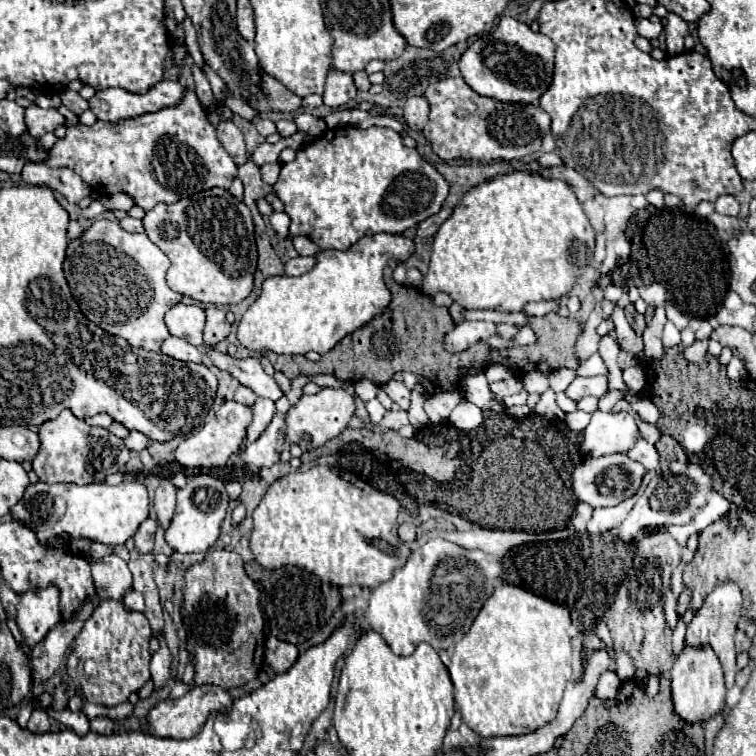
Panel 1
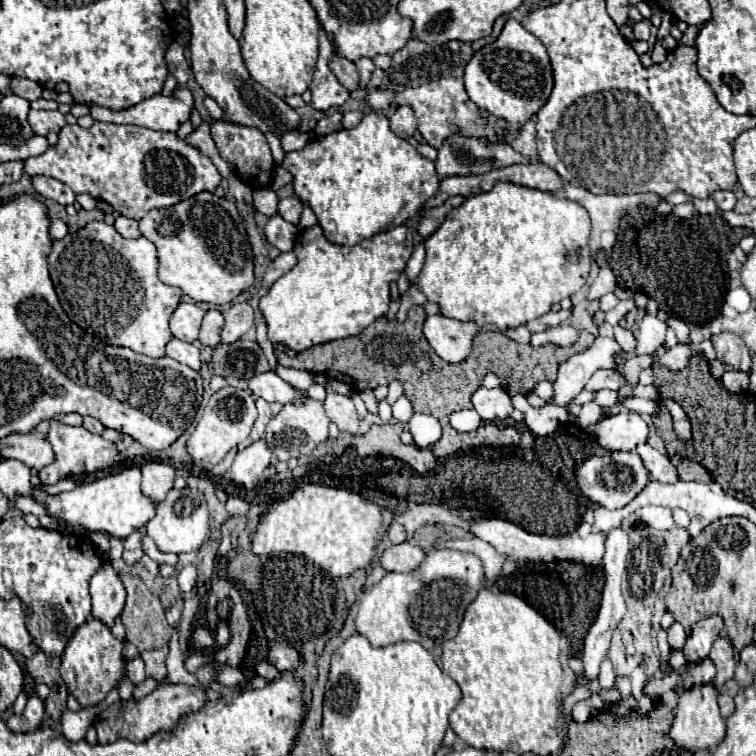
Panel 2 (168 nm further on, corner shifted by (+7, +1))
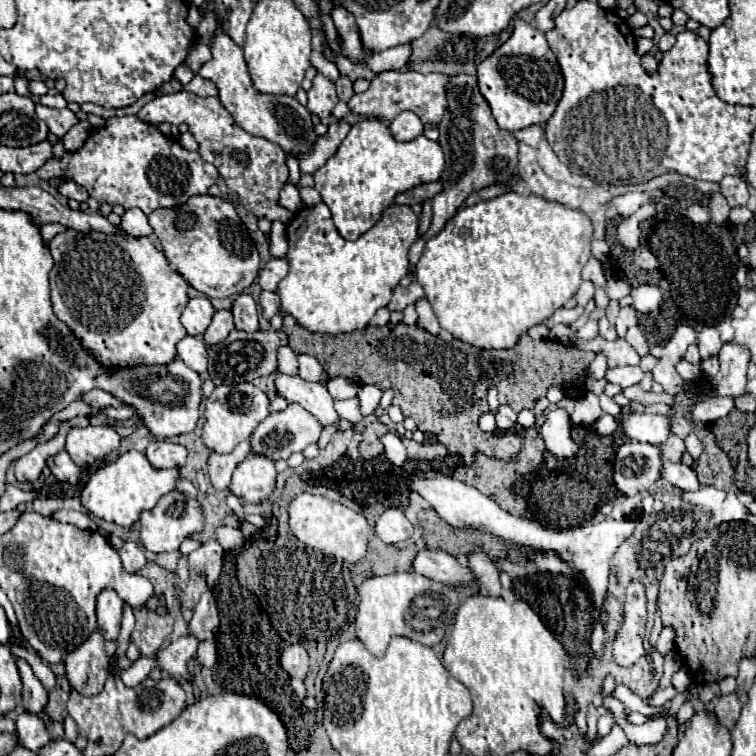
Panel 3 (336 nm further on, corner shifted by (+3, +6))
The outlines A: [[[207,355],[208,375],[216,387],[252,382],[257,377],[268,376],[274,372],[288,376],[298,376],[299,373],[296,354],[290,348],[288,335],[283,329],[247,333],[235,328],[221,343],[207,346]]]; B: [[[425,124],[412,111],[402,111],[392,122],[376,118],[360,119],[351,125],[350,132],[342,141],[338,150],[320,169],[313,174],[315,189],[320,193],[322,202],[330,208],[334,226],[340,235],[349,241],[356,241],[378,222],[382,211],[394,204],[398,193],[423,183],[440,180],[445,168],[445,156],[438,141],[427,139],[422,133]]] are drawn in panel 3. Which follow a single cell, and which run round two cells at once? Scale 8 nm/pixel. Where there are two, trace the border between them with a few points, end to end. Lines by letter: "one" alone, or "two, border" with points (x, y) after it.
A: two, border (288, 346), (283, 345), (276, 353), (277, 371)
B: two, border (388, 123), (387, 129), (396, 140), (406, 142), (420, 134), (422, 135)

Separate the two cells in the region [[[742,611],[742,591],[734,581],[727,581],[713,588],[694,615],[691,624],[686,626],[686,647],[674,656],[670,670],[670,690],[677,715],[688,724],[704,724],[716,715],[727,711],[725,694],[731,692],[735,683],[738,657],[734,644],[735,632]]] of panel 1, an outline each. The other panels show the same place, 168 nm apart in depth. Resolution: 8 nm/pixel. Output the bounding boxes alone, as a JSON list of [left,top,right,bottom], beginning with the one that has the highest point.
[[685,581,742,692],[670,646,727,724]]

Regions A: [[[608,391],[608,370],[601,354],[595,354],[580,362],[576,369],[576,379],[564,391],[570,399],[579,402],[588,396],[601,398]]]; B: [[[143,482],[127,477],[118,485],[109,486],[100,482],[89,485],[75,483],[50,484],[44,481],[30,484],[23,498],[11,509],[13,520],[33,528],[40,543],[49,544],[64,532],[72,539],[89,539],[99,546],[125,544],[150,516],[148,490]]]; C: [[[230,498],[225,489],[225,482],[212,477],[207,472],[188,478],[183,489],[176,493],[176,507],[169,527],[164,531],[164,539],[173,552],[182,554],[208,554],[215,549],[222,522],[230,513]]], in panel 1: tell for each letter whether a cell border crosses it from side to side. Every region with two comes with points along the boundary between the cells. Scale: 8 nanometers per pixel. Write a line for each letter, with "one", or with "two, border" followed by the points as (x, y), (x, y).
A: two, border (576, 376), (592, 376), (607, 376)
B: one
C: one

